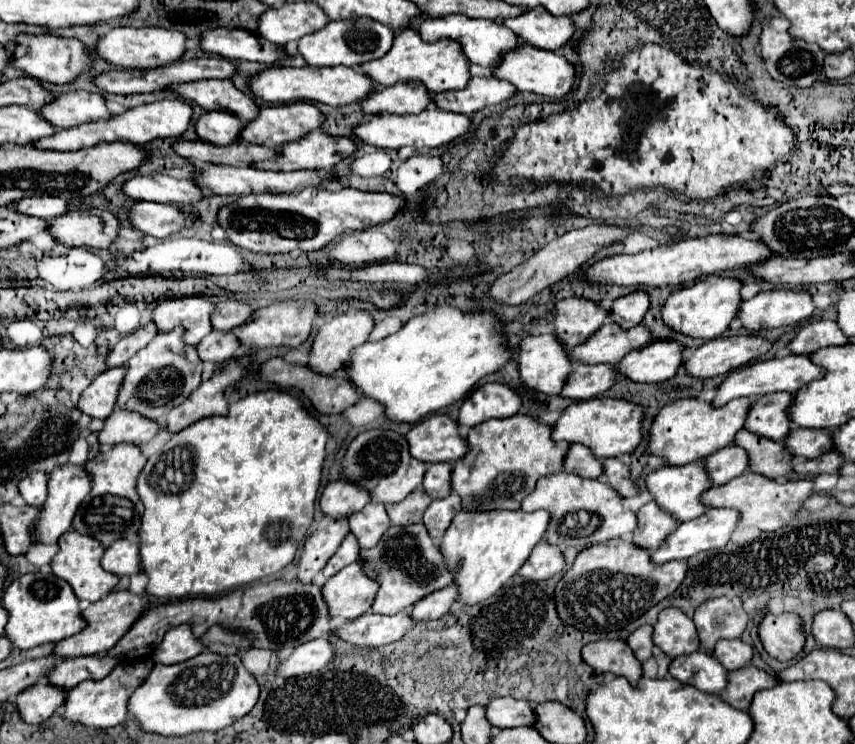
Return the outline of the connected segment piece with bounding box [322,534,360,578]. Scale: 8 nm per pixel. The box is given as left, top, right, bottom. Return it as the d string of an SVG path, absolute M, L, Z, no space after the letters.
M348 534L348 536L344 538L344 542L340 544L338 552L328 560L326 568L322 570L322 572L324 572L324 576L326 576L326 578L330 578L330 576L334 576L336 572L340 572L344 566L348 566L348 564L356 562L356 560L358 560L358 554L360 554L358 540L356 540L352 534Z

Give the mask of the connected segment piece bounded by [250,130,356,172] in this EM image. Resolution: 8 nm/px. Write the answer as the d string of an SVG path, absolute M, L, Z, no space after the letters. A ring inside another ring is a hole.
M320 130L310 132L310 136L302 136L302 140L294 140L290 144L282 144L282 156L278 160L264 160L262 164L250 164L258 170L330 170L340 160L348 158L356 144L350 138L336 138L324 134Z

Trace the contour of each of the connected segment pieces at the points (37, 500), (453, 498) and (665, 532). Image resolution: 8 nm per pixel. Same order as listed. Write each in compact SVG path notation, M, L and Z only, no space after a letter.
M30 472L30 476L26 476L20 482L20 494L24 496L26 504L32 506L40 506L42 502L46 502L46 474L44 472Z
M450 494L448 498L434 500L428 510L424 512L424 526L428 528L428 534L434 542L440 542L446 534L446 528L450 526L450 520L460 512L460 500L458 494Z
M654 502L644 504L636 516L638 528L634 530L634 544L650 552L654 552L654 548L658 548L658 544L662 544L662 540L666 540L666 536L670 536L670 532L678 526L678 522L668 512L662 512Z

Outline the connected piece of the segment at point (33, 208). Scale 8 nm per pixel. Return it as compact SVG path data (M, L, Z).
M34 196L26 200L18 200L18 204L12 204L16 212L26 212L26 216L36 216L40 220L54 220L56 216L64 214L68 210L68 204L56 196Z

